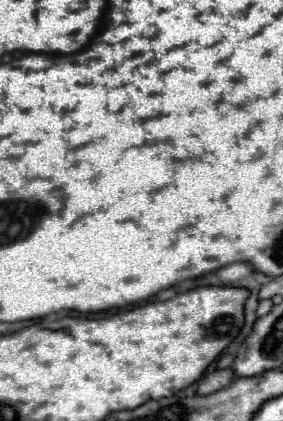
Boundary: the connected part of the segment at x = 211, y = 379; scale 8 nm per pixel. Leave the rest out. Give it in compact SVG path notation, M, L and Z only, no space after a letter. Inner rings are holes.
M231 369L213 371L213 373L205 375L205 377L199 381L199 385L197 385L197 395L205 397L205 395L211 395L211 393L217 393L217 391L221 391L223 387L227 387L231 381L233 381Z

